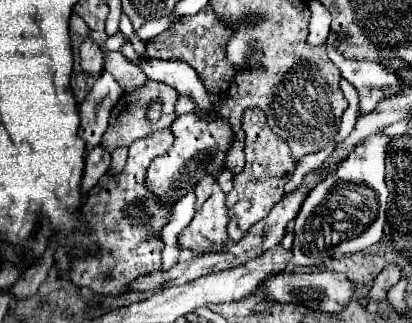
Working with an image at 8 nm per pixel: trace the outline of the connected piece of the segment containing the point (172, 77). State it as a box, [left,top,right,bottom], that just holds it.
[137,59,219,111]

